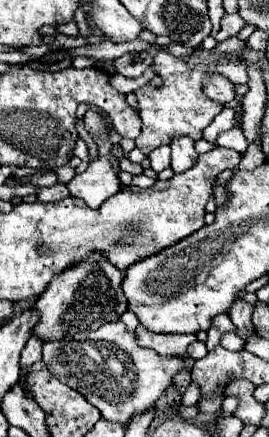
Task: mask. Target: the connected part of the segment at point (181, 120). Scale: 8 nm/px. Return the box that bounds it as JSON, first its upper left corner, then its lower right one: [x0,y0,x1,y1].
[134,36,248,156]

